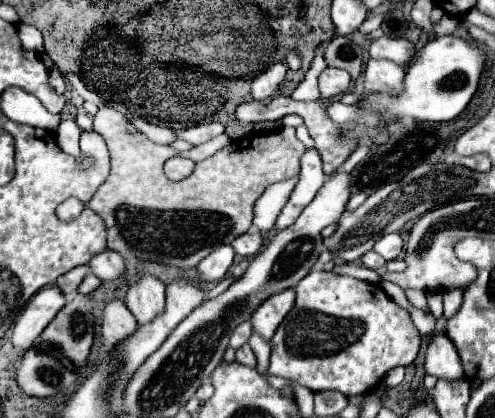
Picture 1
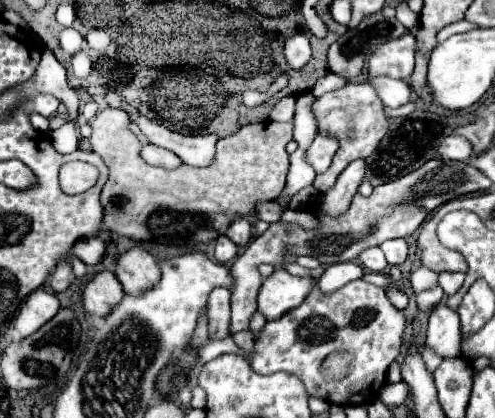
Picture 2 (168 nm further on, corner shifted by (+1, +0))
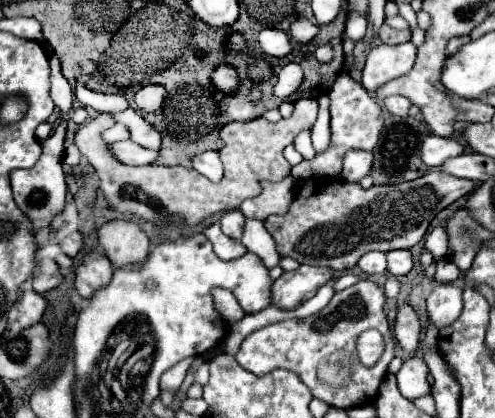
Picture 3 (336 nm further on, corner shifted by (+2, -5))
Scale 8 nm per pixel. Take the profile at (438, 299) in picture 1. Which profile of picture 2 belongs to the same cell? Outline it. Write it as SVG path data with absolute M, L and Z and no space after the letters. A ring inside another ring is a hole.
M418 267L418 269L414 269L412 275L410 275L410 283L412 283L414 293L432 289L432 287L438 285L438 273L434 273L434 271L426 269L426 267Z

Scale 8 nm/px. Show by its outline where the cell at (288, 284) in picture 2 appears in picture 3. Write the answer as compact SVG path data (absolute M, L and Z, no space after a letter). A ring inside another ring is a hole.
M299 266L293 272L283 272L283 276L279 280L275 280L273 284L273 292L271 292L271 304L291 310L295 306L299 306L301 302L313 298L317 294L317 290L325 284L333 280L333 270L325 268L325 266Z

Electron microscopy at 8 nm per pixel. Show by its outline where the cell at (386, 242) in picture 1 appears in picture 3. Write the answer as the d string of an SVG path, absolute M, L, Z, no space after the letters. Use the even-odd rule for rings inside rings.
M409 250L387 252L387 268L393 276L405 276L413 268L413 256Z

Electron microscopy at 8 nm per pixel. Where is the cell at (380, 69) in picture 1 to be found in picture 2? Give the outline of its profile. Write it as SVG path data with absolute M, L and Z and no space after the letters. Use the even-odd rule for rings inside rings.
M372 77L368 81L370 85L374 85L376 95L380 97L380 101L386 107L400 107L406 105L412 97L412 89L406 81L402 79L392 79L392 77Z

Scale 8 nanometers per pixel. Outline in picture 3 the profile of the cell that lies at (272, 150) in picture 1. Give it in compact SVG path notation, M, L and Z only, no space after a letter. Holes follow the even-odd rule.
M297 100L297 108L293 114L285 120L279 120L275 124L267 122L265 118L257 118L251 122L231 122L225 124L219 132L225 146L221 148L221 162L225 168L225 178L217 184L209 182L205 176L197 174L195 170L187 170L183 166L149 166L149 168L133 168L119 164L105 146L107 142L101 138L101 132L109 126L113 126L113 120L107 114L99 114L89 124L81 126L75 134L75 146L81 150L81 154L93 164L99 176L99 188L109 202L111 208L119 212L137 214L151 224L167 226L165 218L171 214L185 216L185 224L197 226L205 218L209 218L213 212L225 212L235 210L239 204L247 198L253 198L261 192L259 180L283 180L289 176L291 166L283 158L283 148L293 144L295 136L301 130L307 130L313 126L317 118L317 100Z

